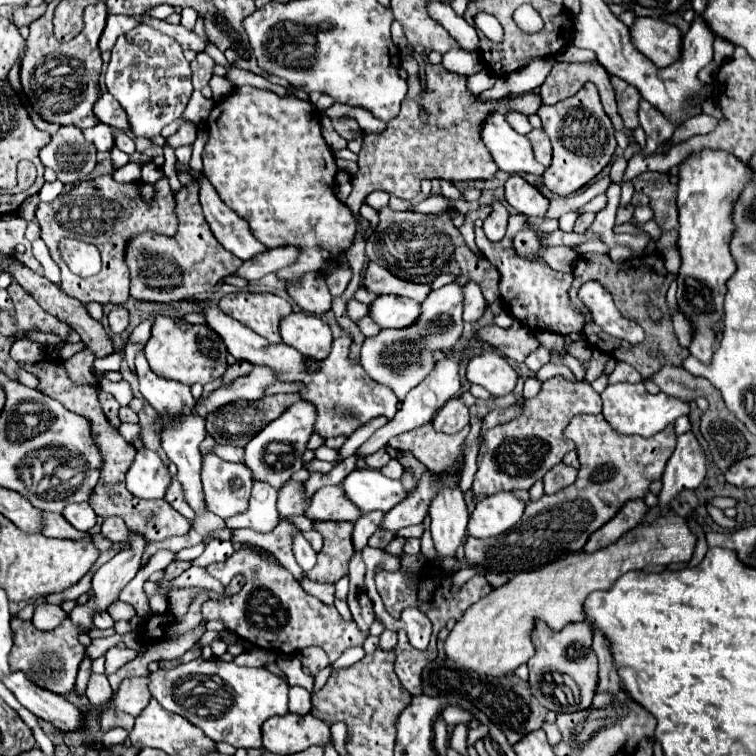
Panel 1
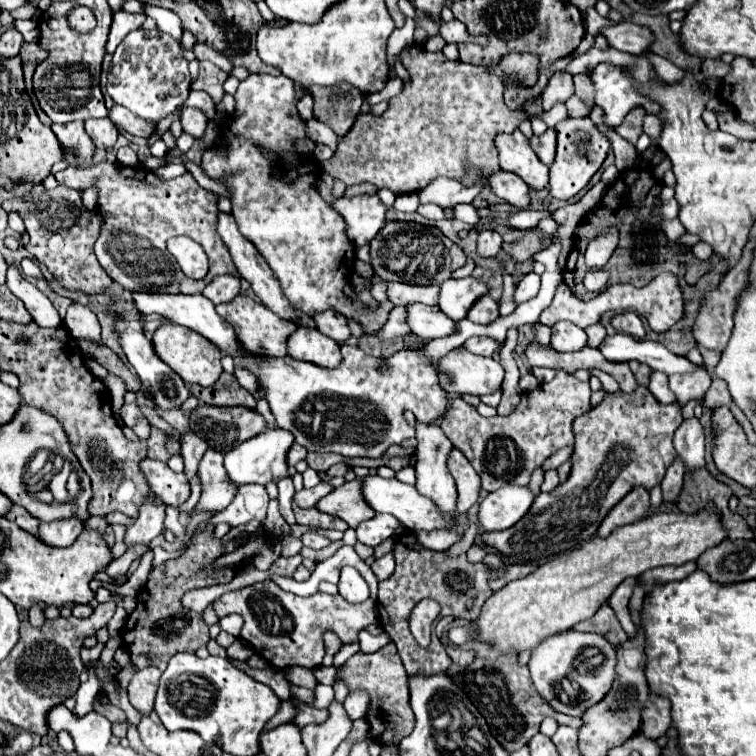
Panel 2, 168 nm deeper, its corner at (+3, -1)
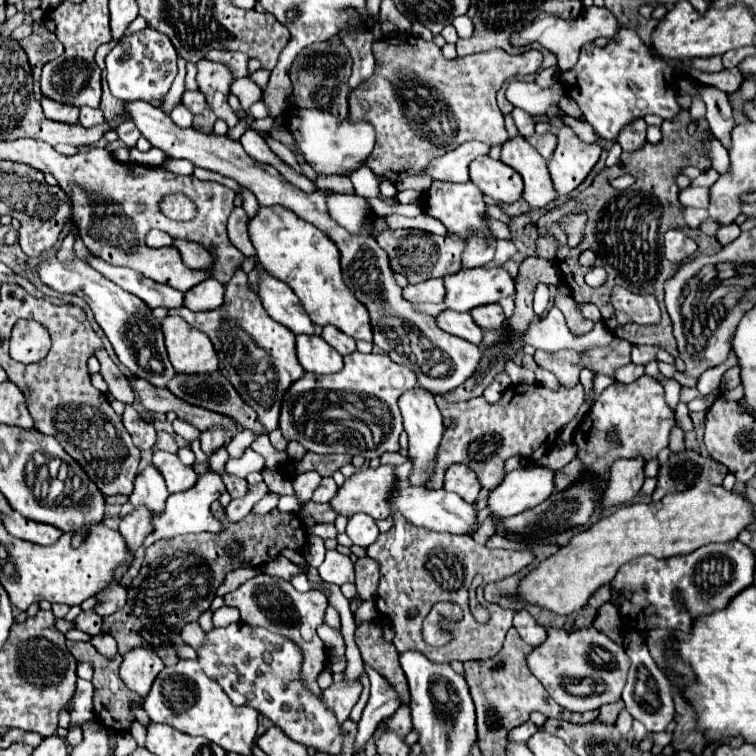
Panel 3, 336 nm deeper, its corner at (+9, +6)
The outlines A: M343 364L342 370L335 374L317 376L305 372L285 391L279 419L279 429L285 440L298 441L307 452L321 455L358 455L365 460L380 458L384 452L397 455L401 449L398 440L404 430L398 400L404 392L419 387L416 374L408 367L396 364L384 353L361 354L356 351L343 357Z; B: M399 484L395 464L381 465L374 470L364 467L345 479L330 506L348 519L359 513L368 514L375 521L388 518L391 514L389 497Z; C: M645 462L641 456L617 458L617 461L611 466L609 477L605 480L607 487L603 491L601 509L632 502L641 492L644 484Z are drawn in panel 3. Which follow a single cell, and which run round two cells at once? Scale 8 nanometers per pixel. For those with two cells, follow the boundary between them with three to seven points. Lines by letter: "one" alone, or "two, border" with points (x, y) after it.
A: one
B: one
C: one

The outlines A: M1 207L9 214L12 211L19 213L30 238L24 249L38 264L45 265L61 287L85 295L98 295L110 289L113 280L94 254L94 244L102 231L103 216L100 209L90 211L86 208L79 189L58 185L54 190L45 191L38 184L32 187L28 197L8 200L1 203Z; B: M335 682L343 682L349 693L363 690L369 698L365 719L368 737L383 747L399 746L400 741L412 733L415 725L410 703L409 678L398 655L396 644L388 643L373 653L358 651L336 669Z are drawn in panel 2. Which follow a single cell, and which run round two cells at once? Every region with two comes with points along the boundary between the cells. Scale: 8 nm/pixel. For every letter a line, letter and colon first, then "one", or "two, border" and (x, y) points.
A: one
B: one

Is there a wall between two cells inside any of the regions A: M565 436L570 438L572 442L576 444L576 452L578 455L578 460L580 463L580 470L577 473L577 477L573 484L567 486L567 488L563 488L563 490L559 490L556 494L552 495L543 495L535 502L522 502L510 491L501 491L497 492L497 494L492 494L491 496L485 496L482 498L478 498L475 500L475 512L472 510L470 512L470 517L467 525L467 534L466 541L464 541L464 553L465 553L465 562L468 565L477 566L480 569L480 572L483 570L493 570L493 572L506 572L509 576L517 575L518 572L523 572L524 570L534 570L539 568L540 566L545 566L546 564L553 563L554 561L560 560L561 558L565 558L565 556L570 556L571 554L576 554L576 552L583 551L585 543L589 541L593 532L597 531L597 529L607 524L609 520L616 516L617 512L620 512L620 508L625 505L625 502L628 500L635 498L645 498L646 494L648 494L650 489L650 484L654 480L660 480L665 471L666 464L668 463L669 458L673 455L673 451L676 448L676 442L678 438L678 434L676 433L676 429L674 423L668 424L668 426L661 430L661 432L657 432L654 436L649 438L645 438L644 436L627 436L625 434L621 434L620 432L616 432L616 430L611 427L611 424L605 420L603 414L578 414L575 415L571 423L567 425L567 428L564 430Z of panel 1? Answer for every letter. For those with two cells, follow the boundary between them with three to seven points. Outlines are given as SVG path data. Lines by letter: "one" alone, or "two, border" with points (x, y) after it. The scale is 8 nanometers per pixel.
A: two, border (526, 504), (518, 520), (511, 527), (497, 535), (482, 538), (468, 537)

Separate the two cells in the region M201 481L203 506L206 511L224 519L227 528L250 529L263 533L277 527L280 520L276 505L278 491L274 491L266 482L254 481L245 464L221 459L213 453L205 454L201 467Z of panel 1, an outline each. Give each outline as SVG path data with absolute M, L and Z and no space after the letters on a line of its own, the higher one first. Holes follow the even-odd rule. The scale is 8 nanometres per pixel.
M210 453L201 467L203 506L222 519L245 512L254 480L243 463L230 462Z
M254 481L245 512L224 519L225 526L232 530L250 529L260 533L273 530L280 520L277 499L278 491L274 491L270 484Z

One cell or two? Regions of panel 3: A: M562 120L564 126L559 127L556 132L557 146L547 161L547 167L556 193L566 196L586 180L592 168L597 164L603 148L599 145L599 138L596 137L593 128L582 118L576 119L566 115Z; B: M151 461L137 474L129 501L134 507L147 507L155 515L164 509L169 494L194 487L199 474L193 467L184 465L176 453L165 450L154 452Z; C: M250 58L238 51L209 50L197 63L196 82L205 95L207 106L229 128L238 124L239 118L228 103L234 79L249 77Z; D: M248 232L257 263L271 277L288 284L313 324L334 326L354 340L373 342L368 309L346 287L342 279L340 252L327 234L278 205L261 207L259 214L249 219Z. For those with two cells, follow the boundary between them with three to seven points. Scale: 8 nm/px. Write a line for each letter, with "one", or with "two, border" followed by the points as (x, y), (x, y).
A: two, border (564, 125), (568, 125), (583, 141), (598, 143)
B: two, border (152, 462), (163, 477), (169, 493)
C: two, border (204, 57), (225, 65), (235, 78)
D: one

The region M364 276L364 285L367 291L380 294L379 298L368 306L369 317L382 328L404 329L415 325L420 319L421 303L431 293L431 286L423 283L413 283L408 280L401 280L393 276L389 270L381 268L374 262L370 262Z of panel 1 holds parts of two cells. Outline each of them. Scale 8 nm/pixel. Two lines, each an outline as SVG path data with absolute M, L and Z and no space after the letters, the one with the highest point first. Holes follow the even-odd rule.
M370 262L364 276L364 285L367 291L376 294L394 294L395 296L403 296L422 303L429 293L431 286L423 283L413 283L408 280L401 280L397 276L393 276L389 270L381 268L374 262Z
M382 294L368 306L369 317L382 328L404 329L420 319L421 303L416 300Z

